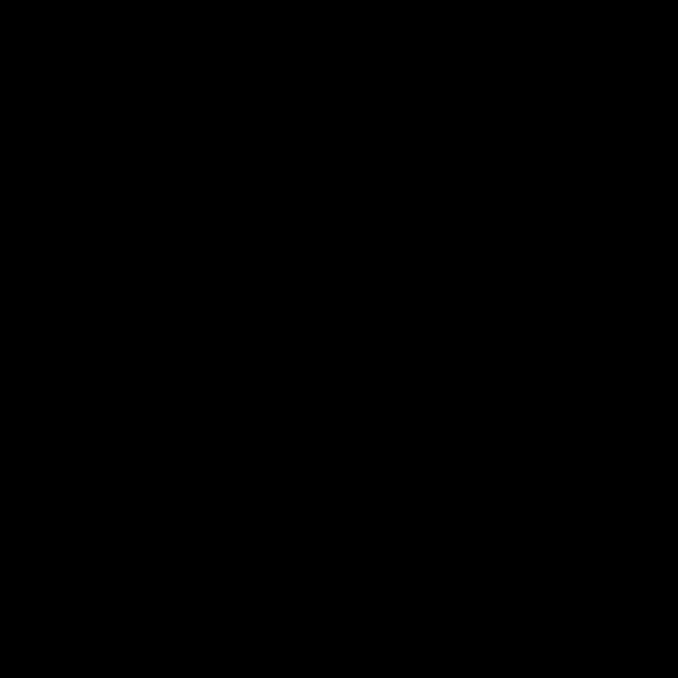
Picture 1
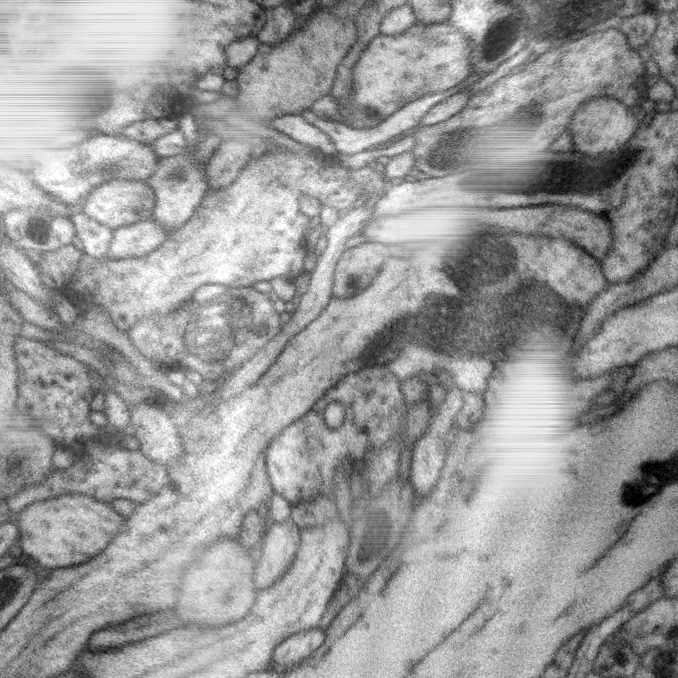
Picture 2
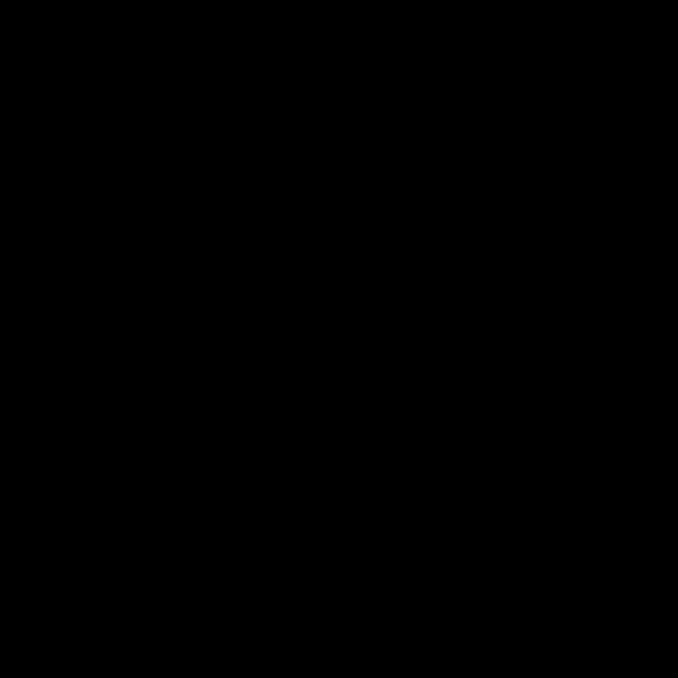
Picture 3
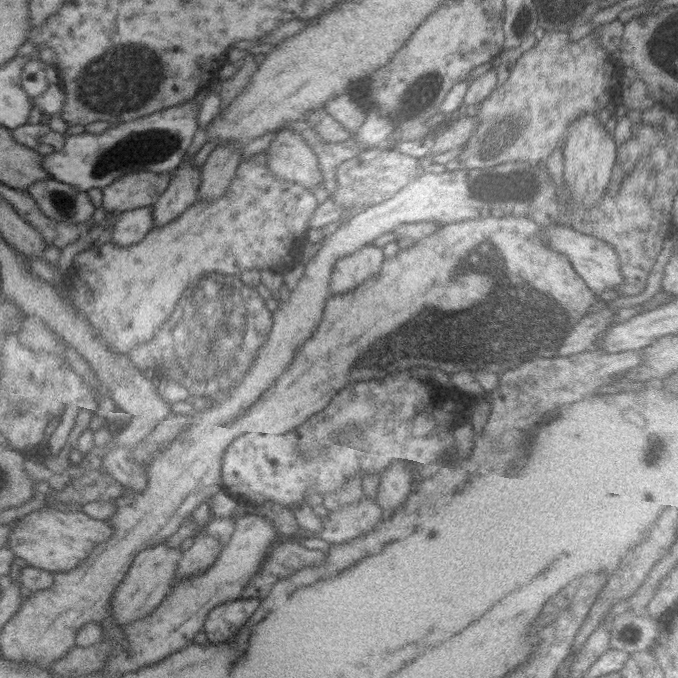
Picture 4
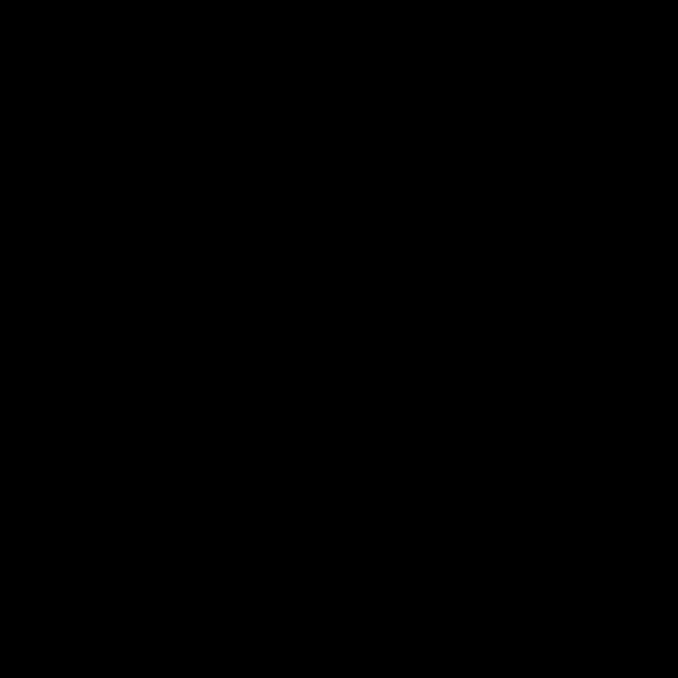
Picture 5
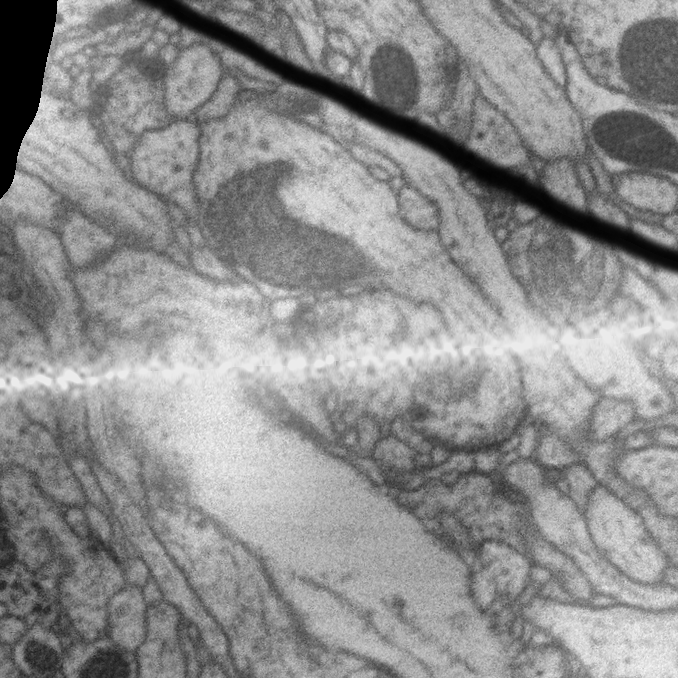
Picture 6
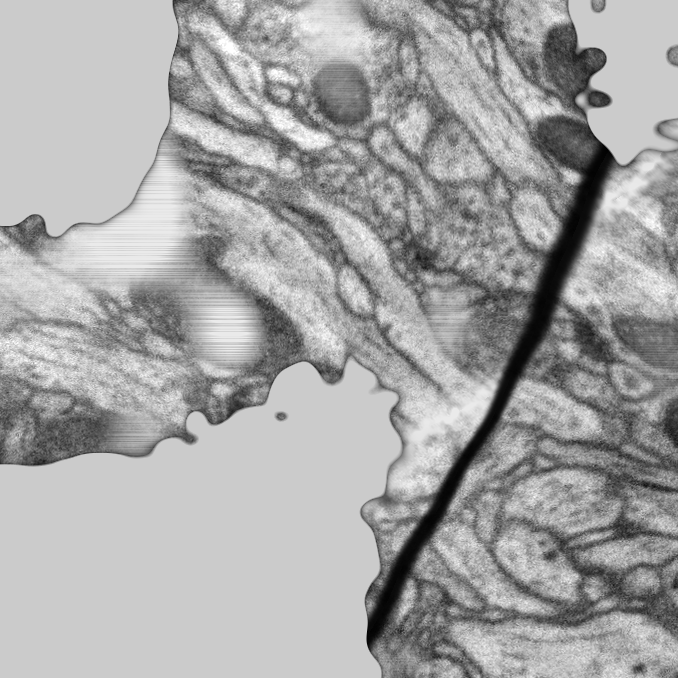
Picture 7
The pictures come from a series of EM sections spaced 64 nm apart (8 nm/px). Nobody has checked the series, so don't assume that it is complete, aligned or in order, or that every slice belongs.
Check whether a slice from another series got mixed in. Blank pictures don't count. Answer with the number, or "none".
none

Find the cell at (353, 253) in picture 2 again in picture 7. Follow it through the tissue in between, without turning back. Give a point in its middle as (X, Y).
(352, 289)

